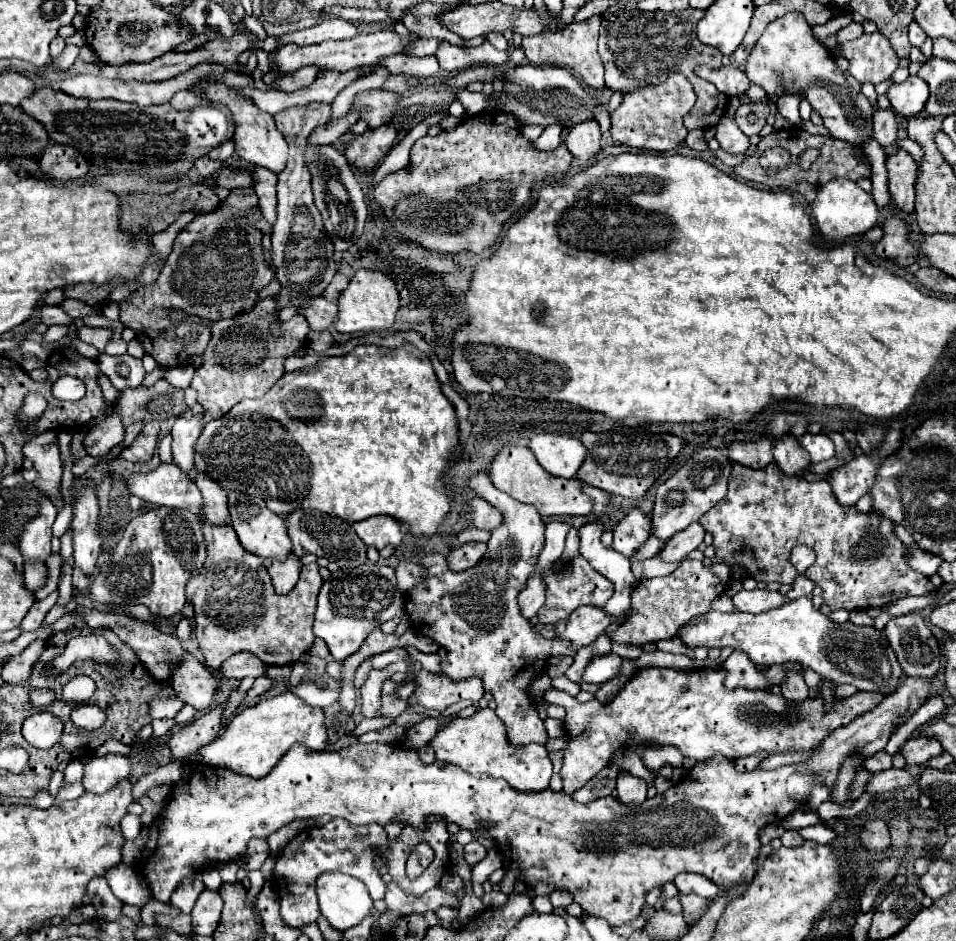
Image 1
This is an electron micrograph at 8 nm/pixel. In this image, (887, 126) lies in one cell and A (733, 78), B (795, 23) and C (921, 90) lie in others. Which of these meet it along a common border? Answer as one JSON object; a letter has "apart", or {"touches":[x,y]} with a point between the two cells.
{"A":"apart","B":{"touches":[870,124]},"C":{"touches":[894,112]}}

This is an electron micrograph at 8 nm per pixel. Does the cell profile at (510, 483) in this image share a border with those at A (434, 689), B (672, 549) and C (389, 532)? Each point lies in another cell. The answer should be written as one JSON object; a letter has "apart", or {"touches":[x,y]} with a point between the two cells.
{"A":{"touches":[511,496]},"B":"apart","C":"apart"}

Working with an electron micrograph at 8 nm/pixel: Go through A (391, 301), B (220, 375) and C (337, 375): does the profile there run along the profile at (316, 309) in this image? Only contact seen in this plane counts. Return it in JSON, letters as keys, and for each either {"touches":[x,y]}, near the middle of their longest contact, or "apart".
{"A":{"touches":[337,313]},"B":{"touches":[306,320]},"C":"apart"}

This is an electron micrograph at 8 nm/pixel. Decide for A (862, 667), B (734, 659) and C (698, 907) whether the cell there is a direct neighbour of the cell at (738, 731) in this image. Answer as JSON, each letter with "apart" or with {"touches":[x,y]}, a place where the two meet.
{"A":{"touches":[873,691]},"B":{"touches":[738,687]},"C":"apart"}

